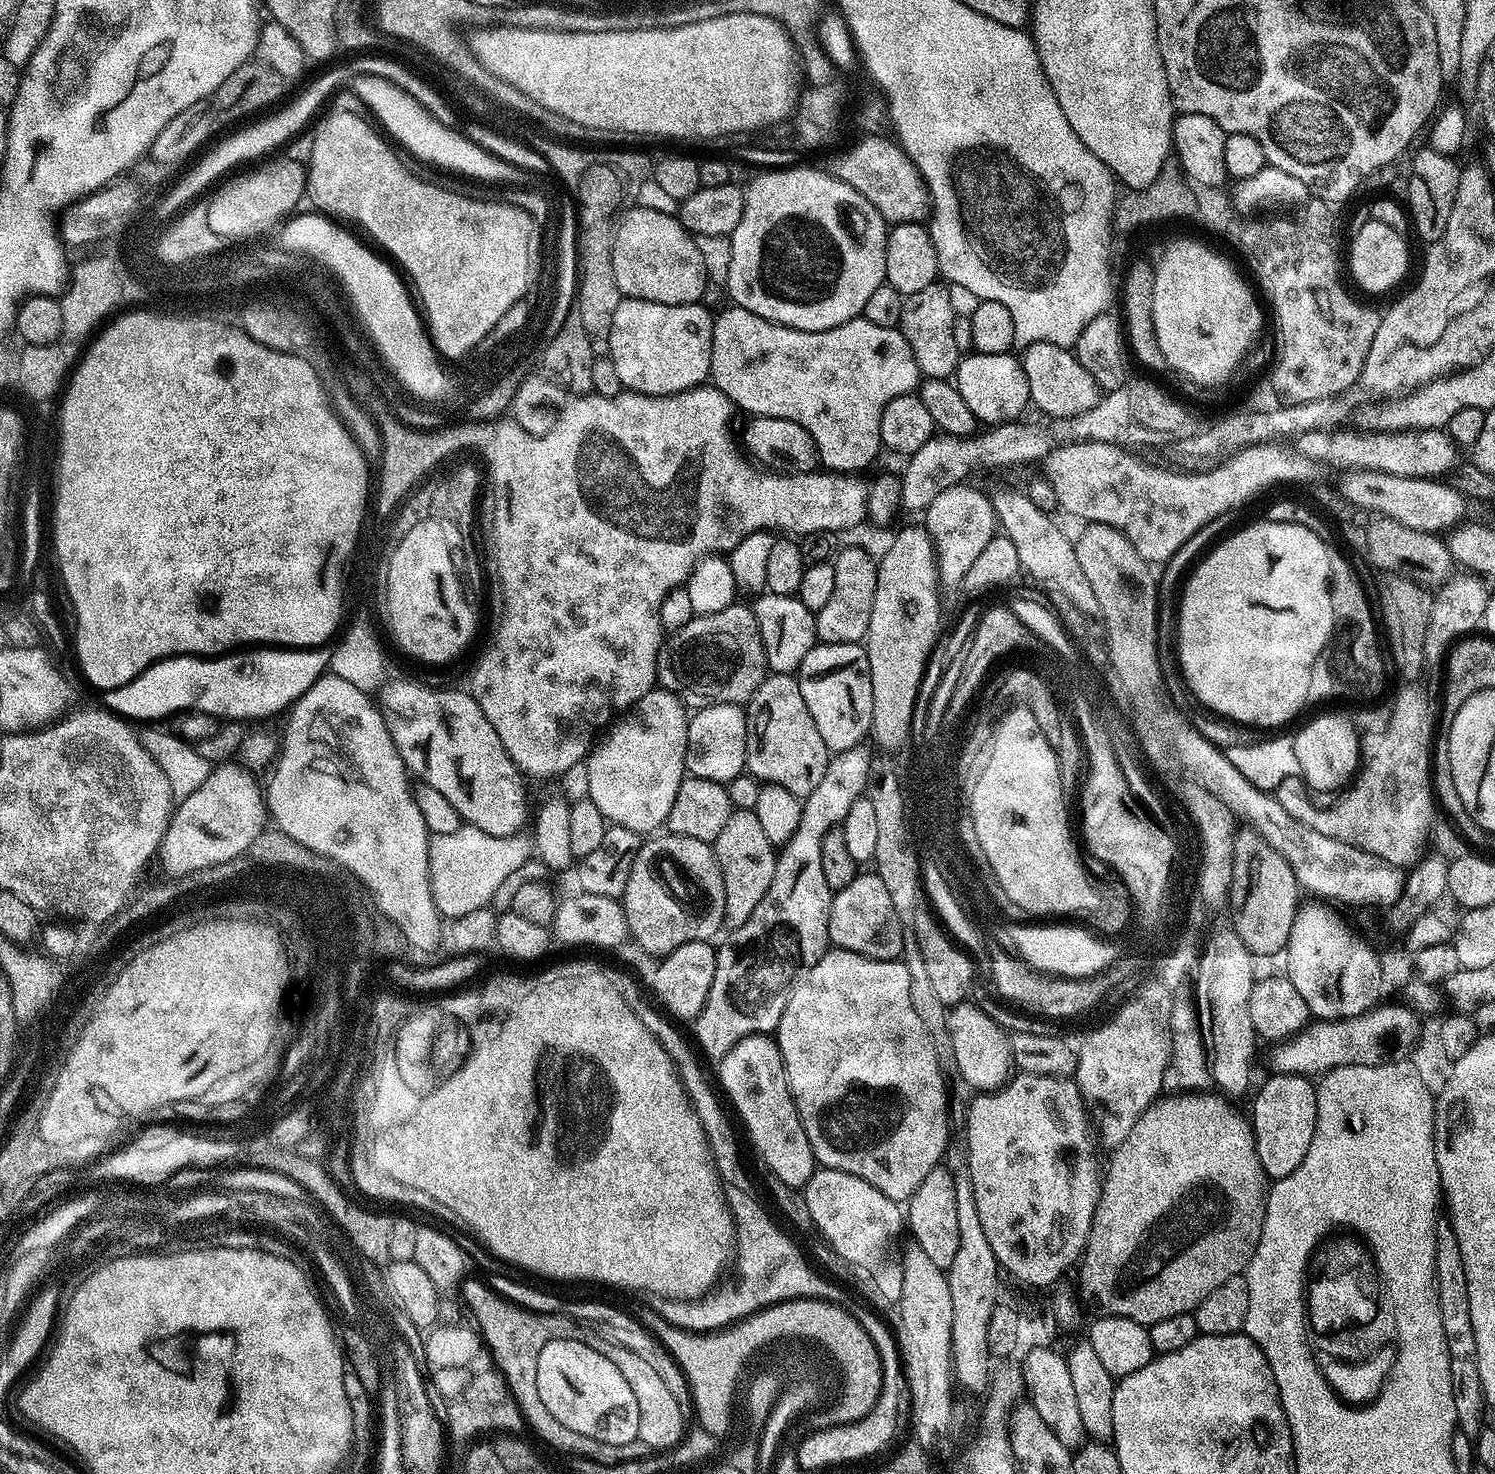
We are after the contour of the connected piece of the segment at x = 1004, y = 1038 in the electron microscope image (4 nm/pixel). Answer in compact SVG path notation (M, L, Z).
M973 1002L957 1004L947 1013L957 1059L959 1079L965 1080L972 1090L991 1090L1000 1087L1009 1079L1014 1065L1009 1033L1000 1029L1000 1024L988 1012L983 1012Z

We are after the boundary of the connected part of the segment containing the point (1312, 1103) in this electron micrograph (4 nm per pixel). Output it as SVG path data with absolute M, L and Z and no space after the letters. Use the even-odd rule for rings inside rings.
M1275 1075L1265 1082L1264 1092L1257 1094L1250 1115L1258 1162L1262 1162L1262 1170L1269 1181L1286 1178L1286 1174L1294 1174L1294 1170L1302 1166L1302 1158L1306 1158L1306 1150L1310 1150L1314 1138L1318 1114L1316 1084L1309 1077Z

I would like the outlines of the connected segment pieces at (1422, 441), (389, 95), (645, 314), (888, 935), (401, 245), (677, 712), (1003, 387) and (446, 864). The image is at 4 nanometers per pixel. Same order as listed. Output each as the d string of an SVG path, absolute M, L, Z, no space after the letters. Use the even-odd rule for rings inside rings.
M1339 428L1326 431L1307 431L1295 439L1294 448L1301 456L1321 459L1337 465L1342 471L1350 465L1356 466L1358 471L1371 471L1388 473L1396 477L1422 477L1435 479L1443 477L1442 474L1456 467L1456 452L1458 446L1449 438L1445 429L1416 428L1379 430L1380 432L1362 432Z
M362 76L361 88L355 89L365 109L378 118L384 126L383 131L405 143L409 155L416 157L425 164L430 164L447 173L456 172L462 176L488 182L502 184L510 188L536 188L542 180L537 172L520 169L476 145L465 133L458 133L455 127L447 127L430 115L419 102L407 92L396 87L390 81L376 76Z
M621 299L618 310L614 310L614 326L610 326L610 350L607 359L614 362L618 378L622 378L625 389L641 392L647 396L669 396L699 388L709 379L712 367L712 322L713 313L704 309L703 303L666 306L658 302Z
M858 874L850 886L835 893L830 906L828 938L837 948L845 948L854 954L869 956L875 960L894 960L903 950L903 927L890 902L889 891L882 878L875 874Z
M332 112L316 128L316 137L312 140L312 166L307 169L307 180L312 183L312 196L316 196L316 204L324 204L324 208L332 208L332 212L348 212L348 216L356 216L356 220L364 220L408 268L412 268L412 276L416 276L416 284L420 284L420 292L424 292L424 300L428 300L428 312L432 312L432 328L436 328L436 340L440 340L440 348L448 352L448 356L460 356L468 344L482 344L483 340L494 330L495 324L504 314L518 301L525 299L529 295L528 283L534 280L534 268L532 272L532 239L538 236L538 225L532 220L526 210L519 209L518 206L508 205L503 202L495 204L492 200L478 198L472 204L468 200L456 200L456 196L444 196L444 189L436 192L436 188L424 188L424 184L416 184L416 180L408 180L404 172L400 172L400 164L384 152L384 144L380 144L379 131L371 128L365 121L365 117L355 116L348 113Z
M656 686L627 709L607 729L608 737L604 741L601 739L586 757L590 770L588 799L594 802L594 806L598 806L598 810L602 810L605 820L618 826L626 826L626 830L634 830L641 834L655 833L667 825L670 806L674 806L678 786L684 781L686 775L684 758L688 741L689 719L689 709L680 701L679 696Z
M976 352L972 356L965 355L956 368L954 385L958 394L977 421L984 426L1010 424L1021 419L1024 407L1029 407L1029 386L1026 382L1024 365L1015 355L1003 352L1002 354L982 354Z
M464 824L454 834L432 836L428 850L428 877L432 901L445 921L455 922L462 915L491 905L498 886L522 862L530 858L530 844L523 835L486 836L473 824ZM480 856L484 860L480 860Z

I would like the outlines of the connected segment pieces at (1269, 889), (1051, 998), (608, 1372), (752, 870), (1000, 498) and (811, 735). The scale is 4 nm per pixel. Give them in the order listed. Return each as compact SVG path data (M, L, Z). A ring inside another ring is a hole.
M1237 827L1232 859L1232 898L1236 903L1236 913L1232 924L1253 957L1272 956L1287 949L1290 930L1302 904L1300 896L1301 886L1286 858L1274 850L1255 828Z
M989 941L986 946L986 955L990 958L990 970L994 980L994 986L1001 995L1000 998L1009 1001L1014 996L1014 1004L1026 1008L1030 1013L1046 1018L1064 1018L1060 1020L1072 1020L1076 1015L1084 1013L1090 1008L1096 1007L1100 1000L1109 995L1110 987L1102 981L1102 978L1089 977L1060 977L1051 973L1031 970L1029 965L1015 953L1006 952L998 943Z
M556 1340L538 1354L538 1389L547 1409L571 1430L600 1442L634 1443L638 1432L638 1401L618 1367L603 1354L578 1341Z
M735 809L730 814L730 822L722 834L714 841L716 861L722 870L722 886L726 894L724 907L724 928L731 930L740 928L754 914L758 902L766 898L766 890L770 890L770 882L774 882L777 849L766 838L762 825L758 823L758 814L750 809Z
M996 488L990 492L990 497L993 504L993 512L996 515L996 523L999 531L1003 535L1010 538L1010 542L1014 542L1014 550L1018 550L1018 562L1021 569L1025 573L1029 572L1036 580L1041 580L1044 584L1049 584L1055 588L1055 591L1063 596L1068 592L1064 600L1069 605L1077 608L1080 612L1085 612L1086 615L1095 617L1099 613L1099 606L1096 597L1094 596L1093 587L1090 586L1089 579L1086 578L1085 571L1082 570L1081 563L1078 562L1078 557L1075 553L1075 543L1073 537L1068 537L1058 525L1055 524L1053 517L1047 512L1043 512L1038 506L1034 506L1027 491L1016 488Z
M772 672L765 676L762 686L754 690L746 705L746 765L747 775L755 777L764 784L777 784L782 790L801 798L808 796L822 782L822 774L826 774L826 766L830 753L826 742L822 742L822 734L818 734L818 726L814 726L814 718L810 718L810 710L806 710L806 701L802 698L800 681L795 675L787 672Z

